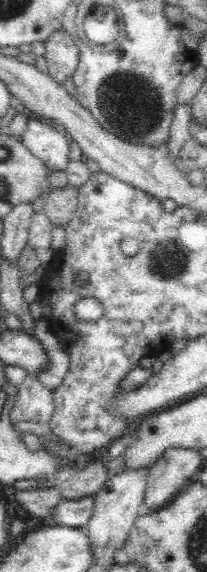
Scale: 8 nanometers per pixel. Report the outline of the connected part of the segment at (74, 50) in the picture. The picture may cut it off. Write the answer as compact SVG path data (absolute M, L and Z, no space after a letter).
M63 28L50 35L45 42L45 57L48 64L48 74L56 82L62 84L72 79L74 70L79 62L79 49L72 37Z

